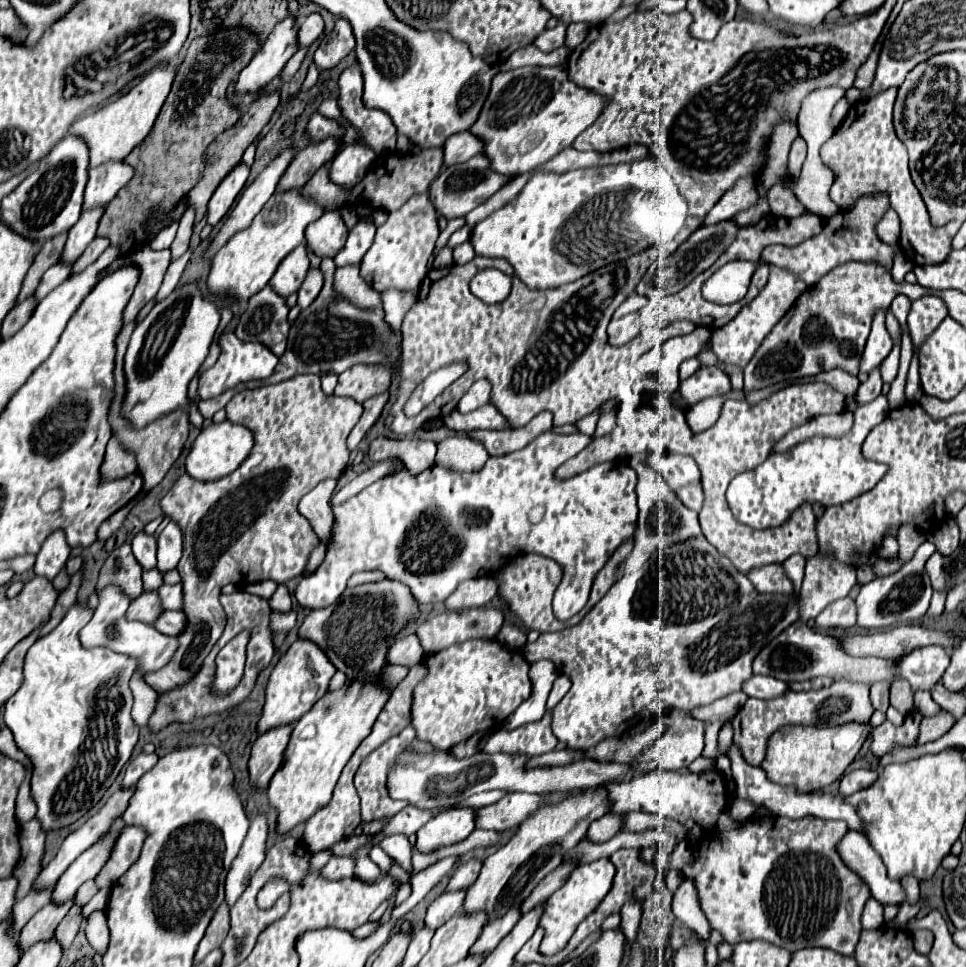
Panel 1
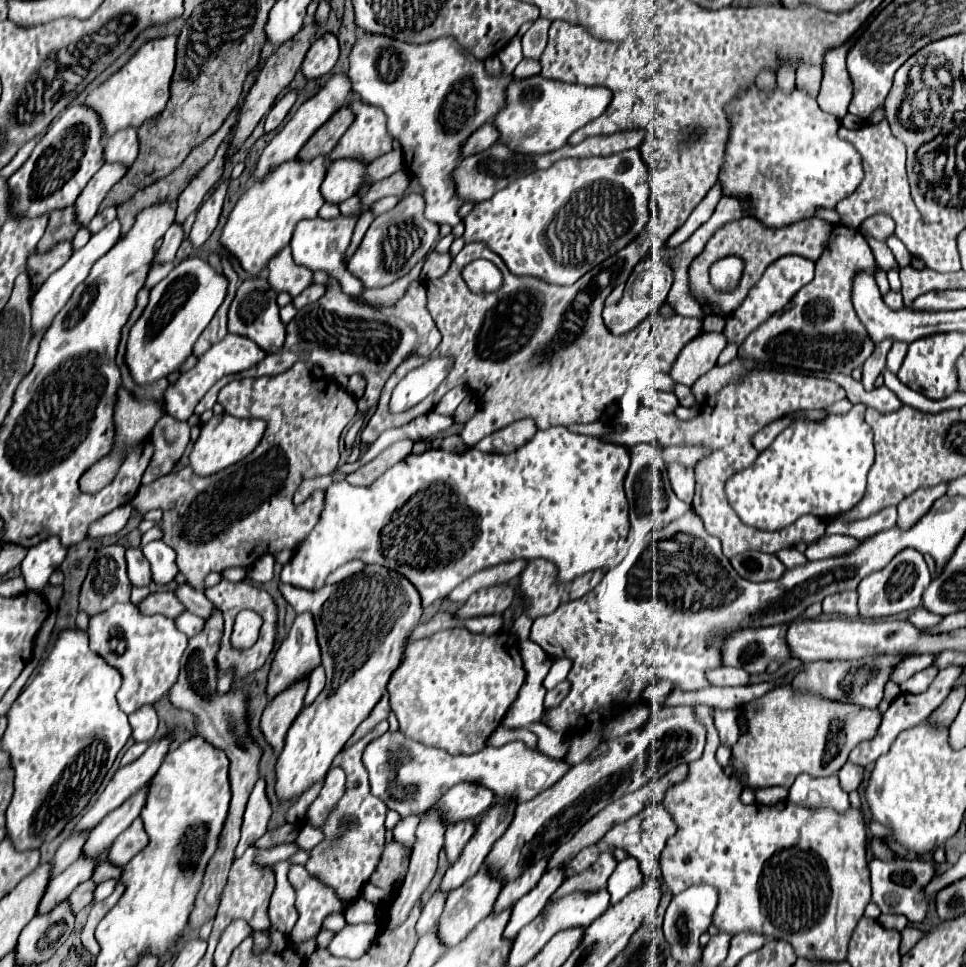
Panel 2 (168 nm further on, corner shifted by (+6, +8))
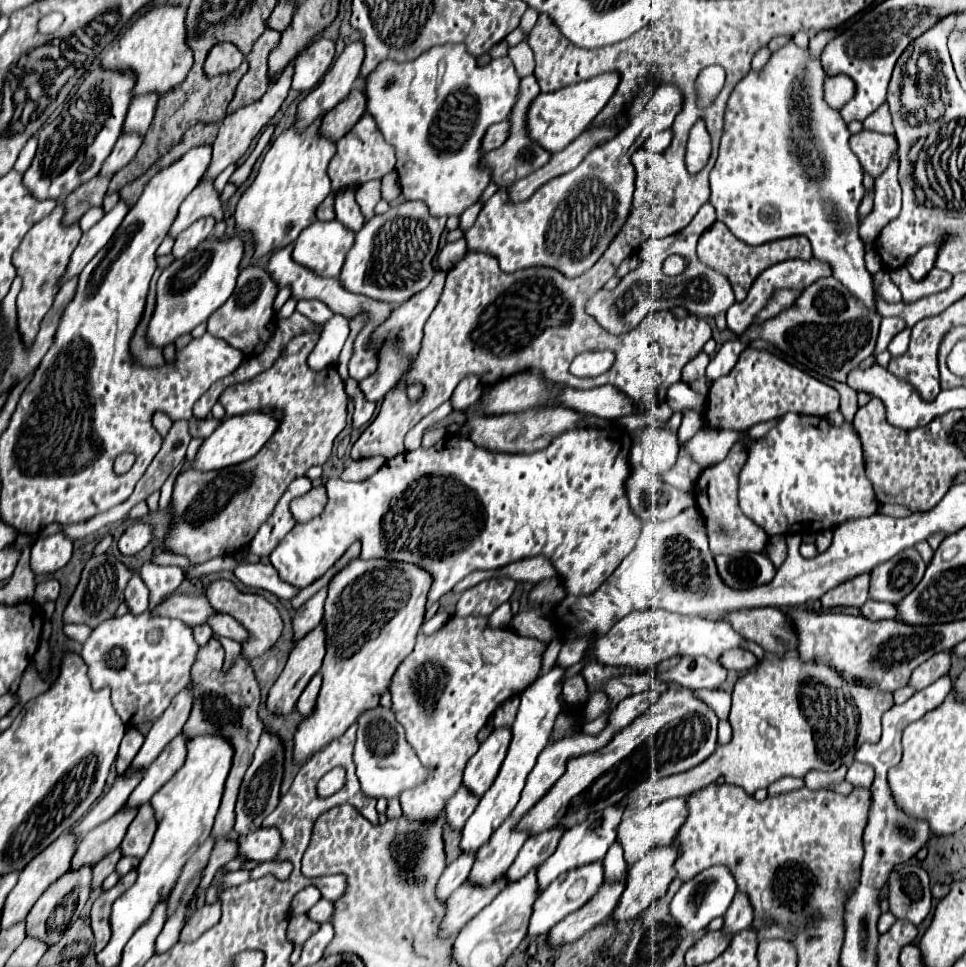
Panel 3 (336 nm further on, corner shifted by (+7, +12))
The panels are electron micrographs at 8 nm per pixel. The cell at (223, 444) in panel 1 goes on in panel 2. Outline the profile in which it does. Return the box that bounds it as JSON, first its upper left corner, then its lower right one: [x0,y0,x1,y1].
[189,414,265,476]

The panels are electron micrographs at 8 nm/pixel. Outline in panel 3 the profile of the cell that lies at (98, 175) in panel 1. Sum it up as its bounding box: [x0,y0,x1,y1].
[124,94,160,134]

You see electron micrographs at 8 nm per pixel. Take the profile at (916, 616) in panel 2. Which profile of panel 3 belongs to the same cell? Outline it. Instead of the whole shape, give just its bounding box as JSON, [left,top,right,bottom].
[860,600,896,620]

